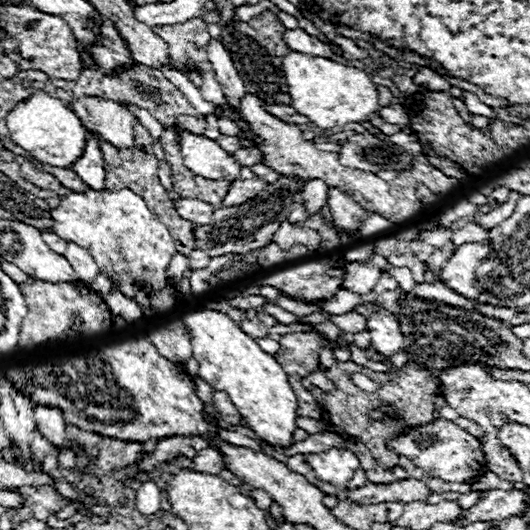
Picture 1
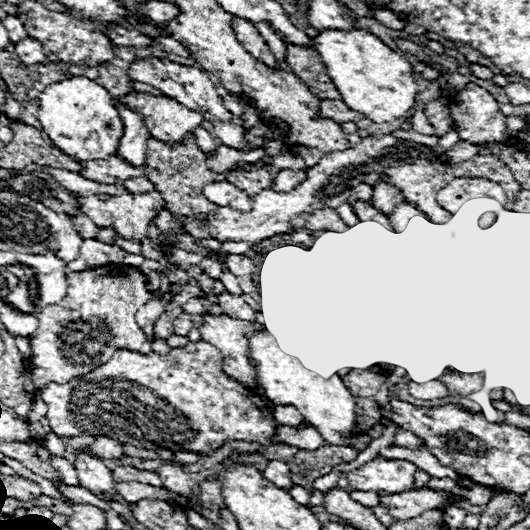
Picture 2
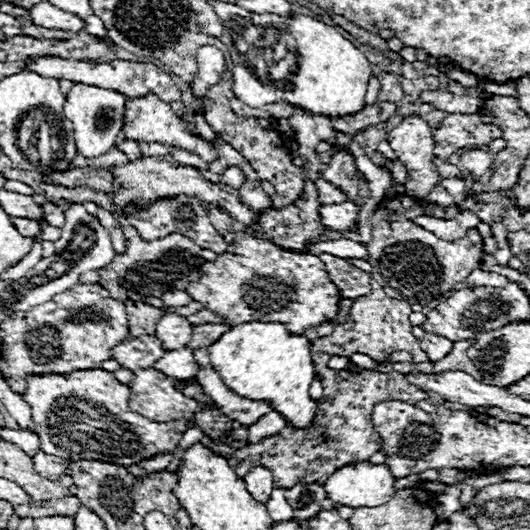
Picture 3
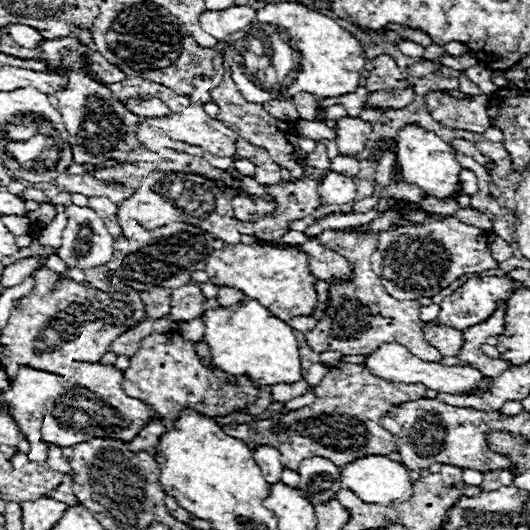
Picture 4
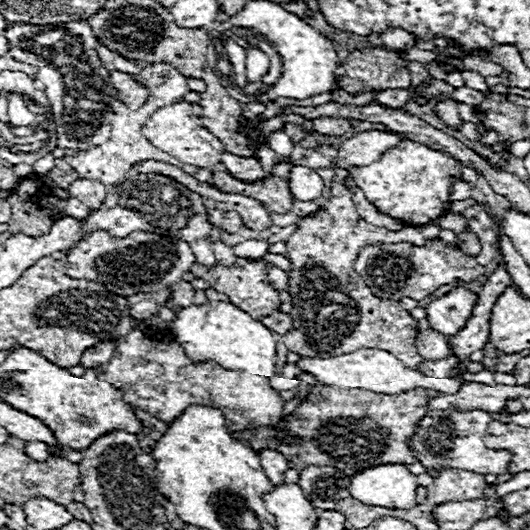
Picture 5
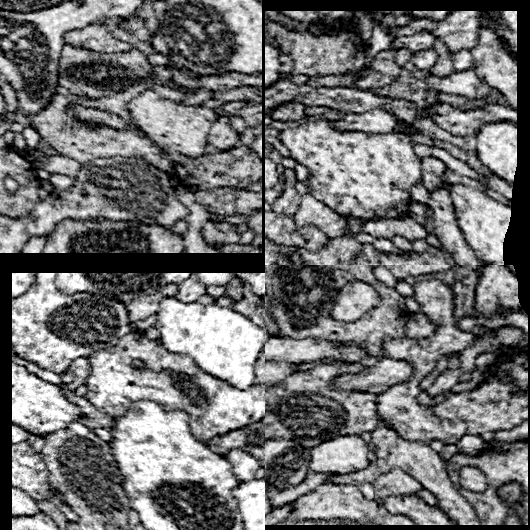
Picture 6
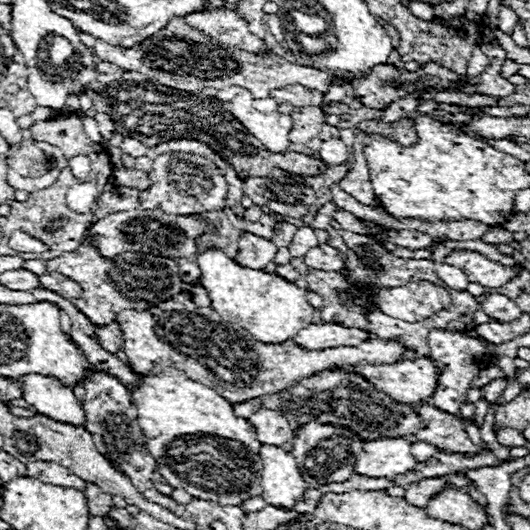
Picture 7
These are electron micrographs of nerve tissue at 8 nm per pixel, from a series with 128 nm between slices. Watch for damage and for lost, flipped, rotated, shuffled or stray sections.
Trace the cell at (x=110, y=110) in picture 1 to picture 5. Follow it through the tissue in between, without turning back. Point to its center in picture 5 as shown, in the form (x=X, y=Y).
(x=175, y=130)

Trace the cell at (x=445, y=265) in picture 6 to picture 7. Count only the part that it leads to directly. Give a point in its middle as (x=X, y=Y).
(x=480, y=270)

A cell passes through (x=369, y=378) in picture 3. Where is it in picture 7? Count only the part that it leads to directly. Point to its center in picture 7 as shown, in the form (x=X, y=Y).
(x=343, y=398)

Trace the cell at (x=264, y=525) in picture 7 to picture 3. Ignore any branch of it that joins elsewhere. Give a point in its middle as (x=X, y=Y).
(x=327, y=525)

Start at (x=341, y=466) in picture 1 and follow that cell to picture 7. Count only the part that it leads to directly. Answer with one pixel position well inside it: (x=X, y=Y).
(x=389, y=458)

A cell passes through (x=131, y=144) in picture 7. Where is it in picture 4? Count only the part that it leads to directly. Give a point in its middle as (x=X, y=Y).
(x=105, y=207)

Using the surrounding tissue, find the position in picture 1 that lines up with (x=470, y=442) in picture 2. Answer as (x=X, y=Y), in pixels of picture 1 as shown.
(x=408, y=433)

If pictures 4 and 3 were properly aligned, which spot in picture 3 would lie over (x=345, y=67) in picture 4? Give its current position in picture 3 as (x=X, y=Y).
(x=345, y=74)

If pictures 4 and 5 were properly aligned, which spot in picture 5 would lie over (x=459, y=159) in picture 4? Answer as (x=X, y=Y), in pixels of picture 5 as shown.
(x=440, y=166)

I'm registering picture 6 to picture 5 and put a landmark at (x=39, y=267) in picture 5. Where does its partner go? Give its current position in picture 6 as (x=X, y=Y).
(x=36, y=278)

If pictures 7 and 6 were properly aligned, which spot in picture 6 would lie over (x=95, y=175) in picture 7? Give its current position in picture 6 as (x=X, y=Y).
(x=26, y=189)

